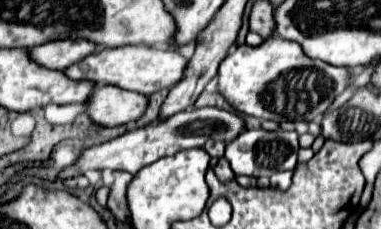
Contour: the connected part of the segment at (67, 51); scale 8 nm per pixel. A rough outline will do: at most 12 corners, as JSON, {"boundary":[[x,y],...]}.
{"boundary":[[53,40],[29,48],[29,58],[63,70],[97,46],[89,40]]}

